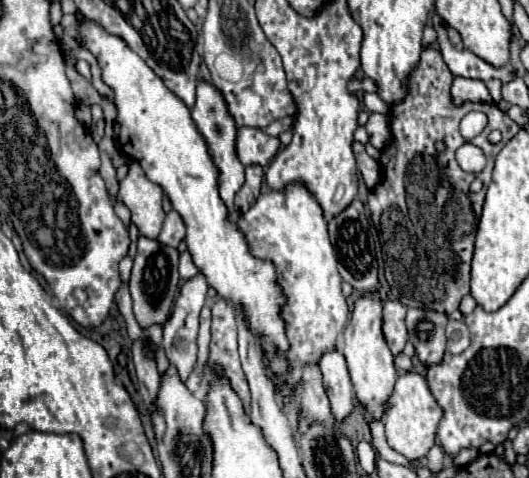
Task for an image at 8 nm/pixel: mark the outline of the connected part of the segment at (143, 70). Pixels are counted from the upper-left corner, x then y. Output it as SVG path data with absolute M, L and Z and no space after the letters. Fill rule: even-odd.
M83 20L81 22L81 42L83 46L97 58L101 70L103 70L103 80L115 90L113 102L117 106L117 122L121 124L121 134L117 140L117 146L123 154L127 154L129 158L137 160L141 164L141 168L145 170L147 178L155 184L159 184L163 188L163 192L171 198L173 208L183 216L185 226L187 226L187 248L193 256L193 262L199 266L199 270L205 274L209 286L213 286L221 298L229 300L233 306L241 308L247 314L247 322L249 328L257 334L261 334L263 338L263 350L267 350L271 356L271 370L279 376L287 370L287 360L283 358L283 350L287 350L289 342L285 338L285 324L279 316L281 312L281 304L285 302L285 296L277 284L275 278L275 266L271 262L265 260L257 260L249 254L249 246L245 236L239 232L237 226L233 226L227 220L227 208L223 204L223 200L219 198L219 172L207 152L207 144L203 140L203 136L197 132L189 108L173 94L165 88L165 84L161 82L161 78L135 54L131 52L131 48L113 34L107 34L99 24Z

